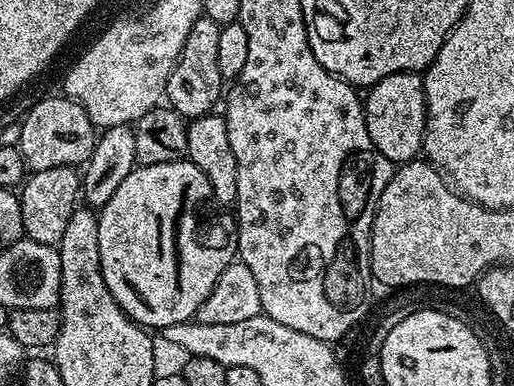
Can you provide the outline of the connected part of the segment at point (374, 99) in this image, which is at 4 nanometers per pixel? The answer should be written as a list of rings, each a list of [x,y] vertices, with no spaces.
[[[396,72],[387,78],[383,78],[378,84],[368,89],[369,97],[366,95],[363,100],[365,110],[365,125],[371,142],[395,166],[409,163],[418,159],[425,142],[425,81],[416,72]]]

